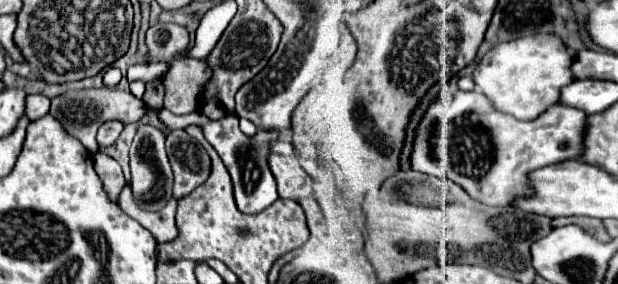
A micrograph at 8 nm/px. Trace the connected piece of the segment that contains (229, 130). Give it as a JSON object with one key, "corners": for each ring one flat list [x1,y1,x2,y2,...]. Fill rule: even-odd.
{"corners":[[161,109,157,111,159,115,159,121,169,129,185,129,187,125,199,125,203,127,203,133,205,133,205,139,215,147,215,151,219,153,219,157,223,159,231,179,233,179,233,193,235,193,235,203,239,207,241,213,245,215,257,215,261,211,265,211,269,205,273,205,279,195,277,195,277,187,275,187,275,179,269,171,269,165,267,165,267,155,269,155,269,141,277,137,277,133,271,133,271,131,259,131,255,139,249,139,245,137,241,131,239,131,239,121,237,117,233,115,227,115,219,121,209,121,203,113,197,113,197,115,173,115,169,109]]}

